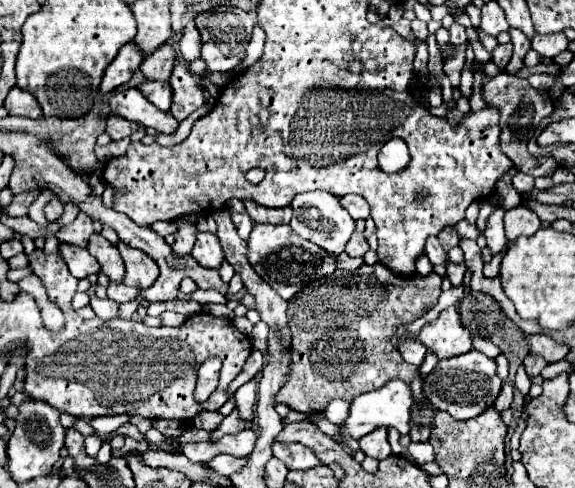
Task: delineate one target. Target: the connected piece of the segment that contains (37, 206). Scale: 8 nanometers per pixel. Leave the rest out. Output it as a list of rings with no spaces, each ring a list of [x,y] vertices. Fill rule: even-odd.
[[[44,190],[32,204],[30,204],[30,208],[28,208],[28,216],[34,220],[34,222],[38,222],[40,226],[48,226],[46,222],[44,222],[44,206],[46,206],[46,202],[52,198],[54,194],[50,192],[50,190]]]

